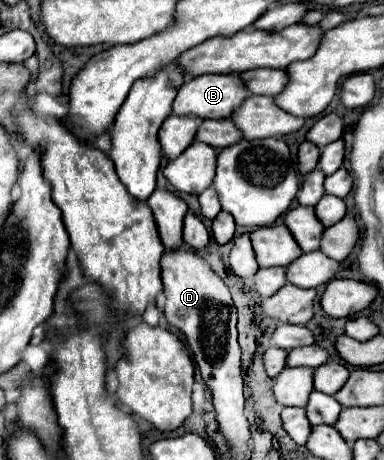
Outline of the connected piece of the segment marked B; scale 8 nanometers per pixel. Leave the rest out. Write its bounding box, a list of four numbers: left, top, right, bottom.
[174,72,250,118]

